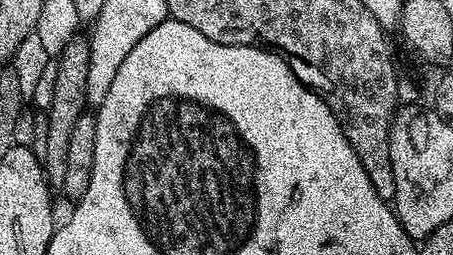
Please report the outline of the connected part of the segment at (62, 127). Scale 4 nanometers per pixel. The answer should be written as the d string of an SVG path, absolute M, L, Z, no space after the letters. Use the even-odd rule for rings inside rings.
M79 32L75 34L72 40L68 40L68 44L64 44L64 52L58 55L56 65L58 71L54 74L54 87L50 90L50 103L48 109L52 112L52 116L44 116L44 126L46 126L46 158L41 159L43 173L51 191L63 191L66 163L68 161L68 143L72 137L72 127L76 125L76 120L80 120L80 116L87 109L86 89L88 88L88 56L90 55L90 39L85 33Z

